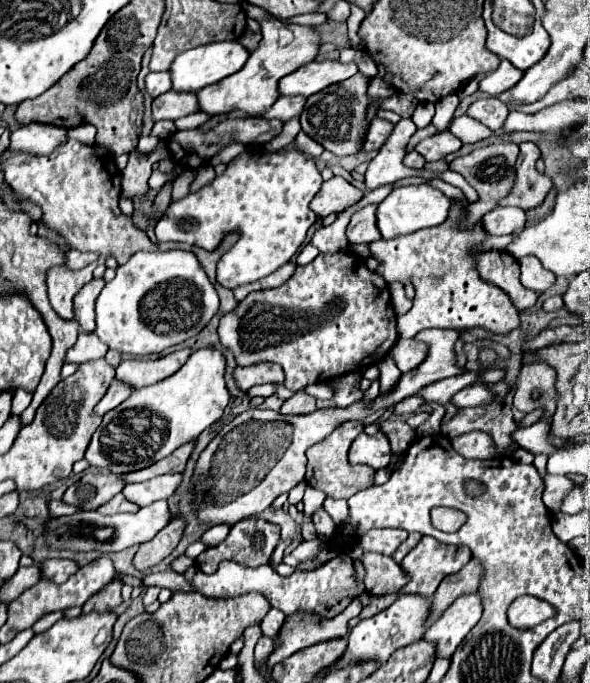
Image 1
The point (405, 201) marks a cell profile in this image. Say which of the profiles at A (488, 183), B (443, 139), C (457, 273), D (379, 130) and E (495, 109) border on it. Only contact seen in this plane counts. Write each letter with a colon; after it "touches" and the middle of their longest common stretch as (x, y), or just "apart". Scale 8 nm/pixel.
A: apart
B: apart
C: touches (421, 229)
D: apart
E: apart

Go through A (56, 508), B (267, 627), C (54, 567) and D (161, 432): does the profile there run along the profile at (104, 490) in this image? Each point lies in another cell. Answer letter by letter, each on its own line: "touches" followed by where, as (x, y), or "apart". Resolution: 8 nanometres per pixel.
A: touches (69, 504)
B: apart
C: apart
D: touches (110, 472)

